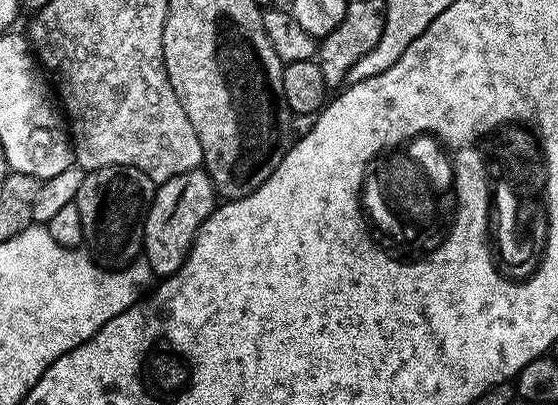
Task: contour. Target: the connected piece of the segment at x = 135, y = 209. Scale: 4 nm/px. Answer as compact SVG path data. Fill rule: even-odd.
M103 166L94 172L86 172L75 203L81 232L89 235L88 247L102 265L110 269L124 268L142 255L145 215L149 213L154 191L151 178L135 166Z

